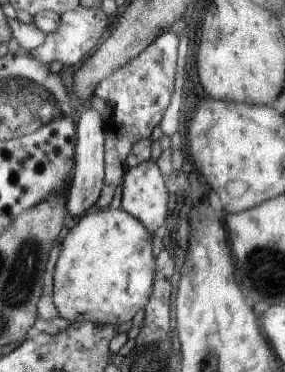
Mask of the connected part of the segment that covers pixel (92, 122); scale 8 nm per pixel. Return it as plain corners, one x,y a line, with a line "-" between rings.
88,108
84,113
79,115
77,123
77,147
74,154
74,171
73,179
66,187
65,211
70,215
80,215
84,213
96,199
98,193
101,193
102,187
102,169
105,169
105,163
102,163
102,119
98,115
96,108

